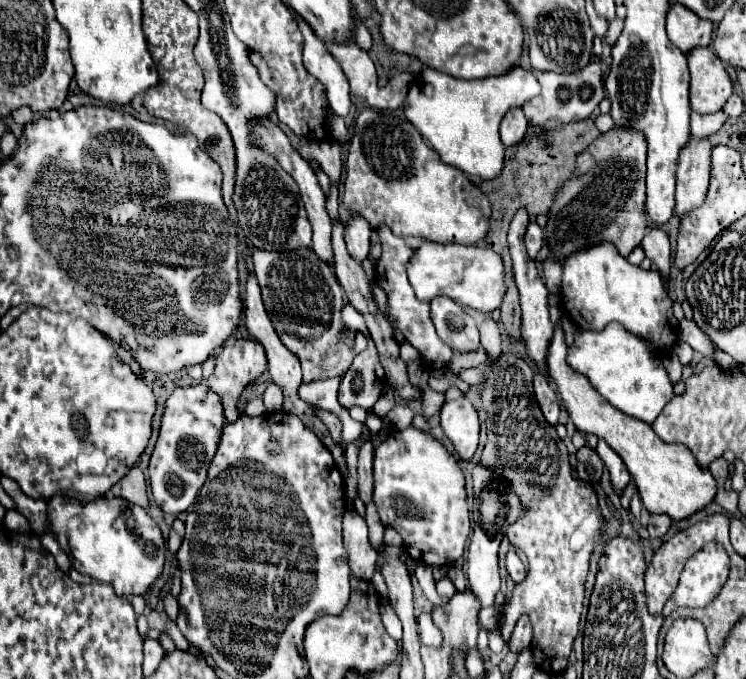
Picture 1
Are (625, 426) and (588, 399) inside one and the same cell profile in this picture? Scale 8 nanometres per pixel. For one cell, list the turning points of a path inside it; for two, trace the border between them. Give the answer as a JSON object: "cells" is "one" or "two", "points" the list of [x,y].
{"cells":"one","points":[[606,414]]}

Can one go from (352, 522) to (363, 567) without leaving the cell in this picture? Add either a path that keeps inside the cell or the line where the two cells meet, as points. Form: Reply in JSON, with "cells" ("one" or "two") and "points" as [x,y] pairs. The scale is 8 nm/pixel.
{"cells":"one","points":[[353,545]]}

